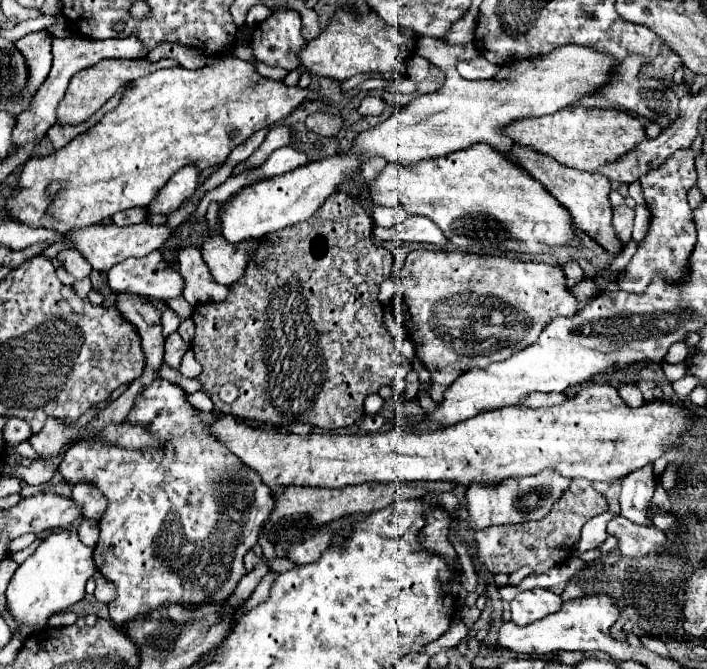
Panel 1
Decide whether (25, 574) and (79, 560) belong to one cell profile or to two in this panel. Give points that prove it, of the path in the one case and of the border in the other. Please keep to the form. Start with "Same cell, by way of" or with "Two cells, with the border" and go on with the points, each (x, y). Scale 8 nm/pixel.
Same cell, by way of (69, 559)

